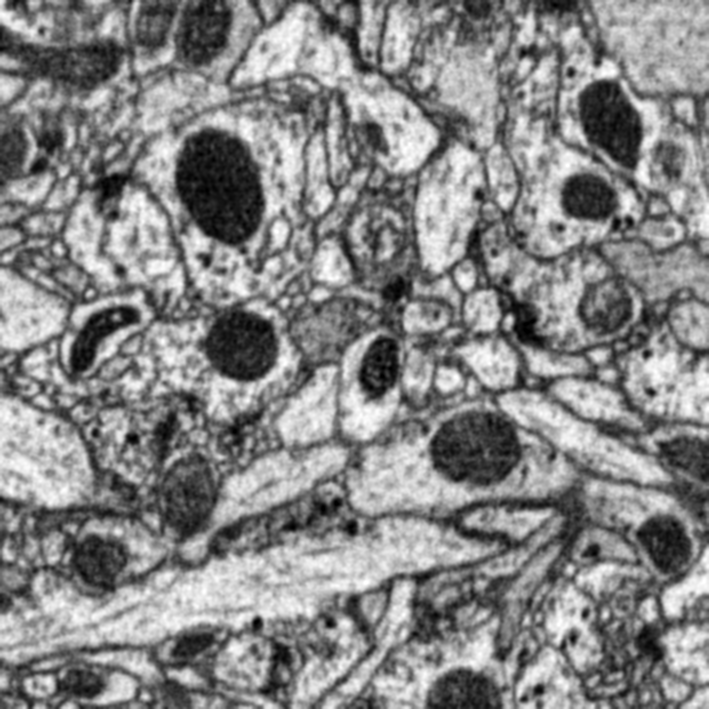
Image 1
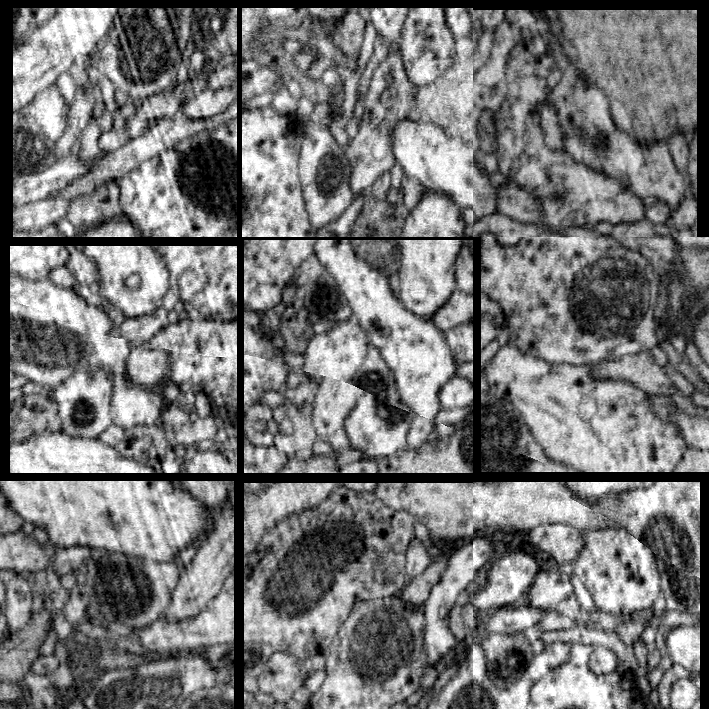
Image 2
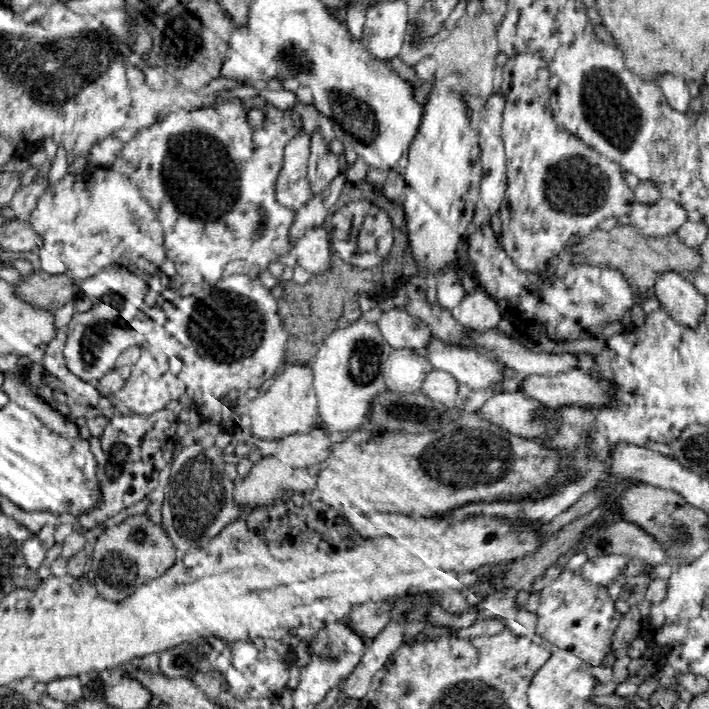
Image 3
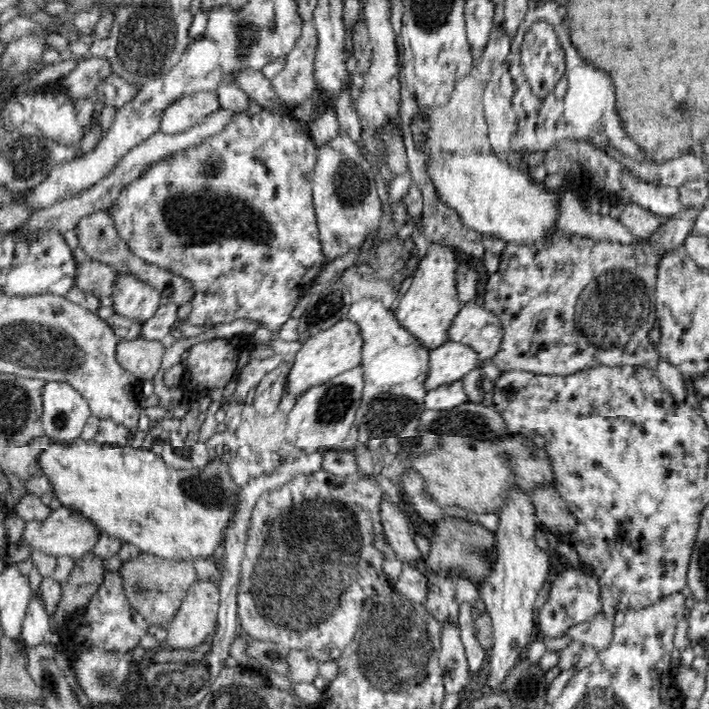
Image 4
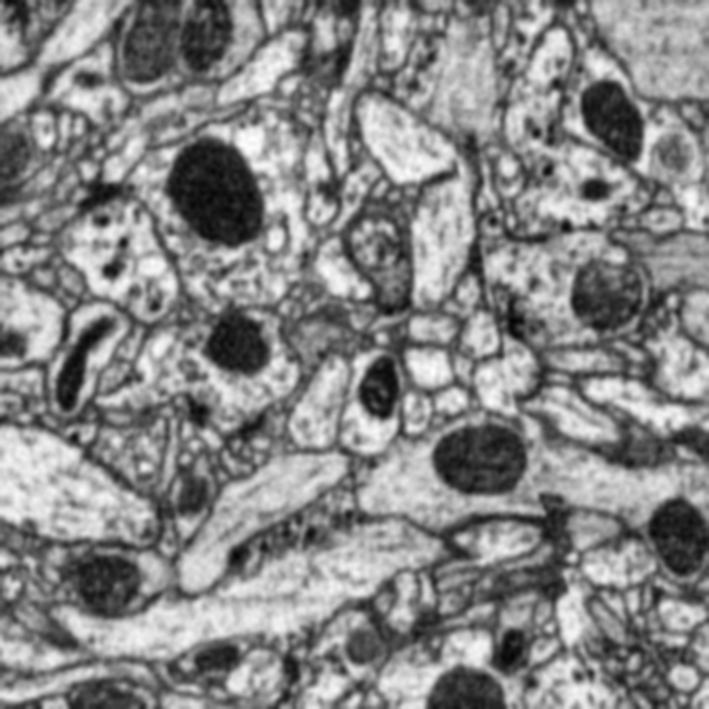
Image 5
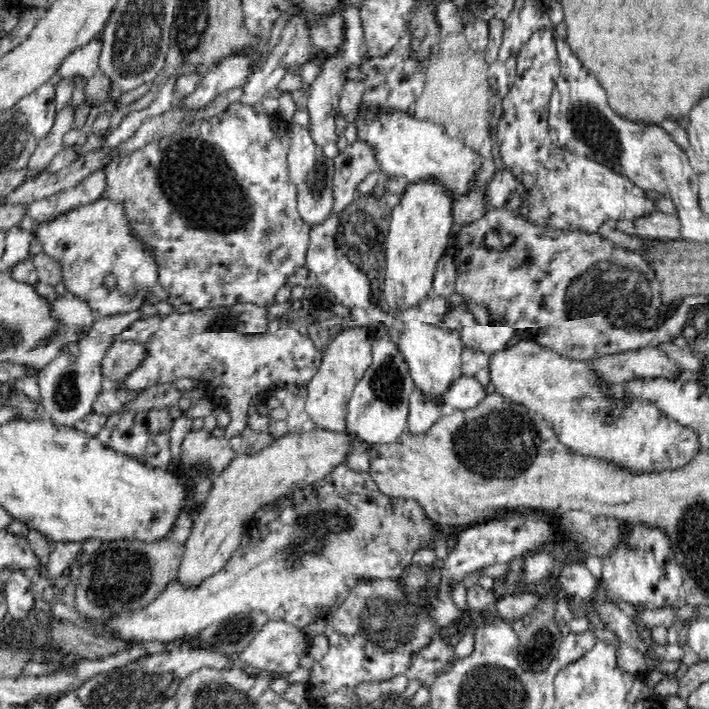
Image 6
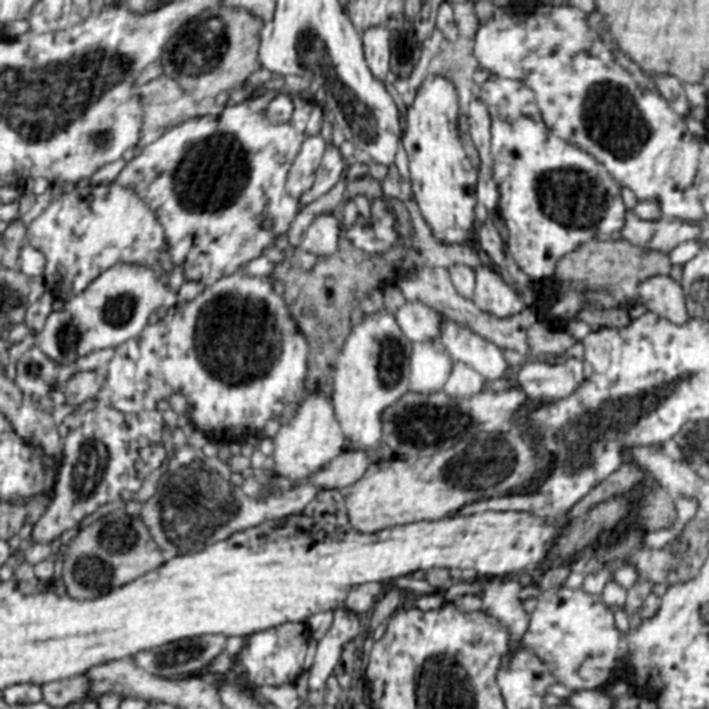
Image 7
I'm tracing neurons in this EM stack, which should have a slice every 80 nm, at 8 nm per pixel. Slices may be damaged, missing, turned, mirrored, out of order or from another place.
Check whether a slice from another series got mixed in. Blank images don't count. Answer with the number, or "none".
none

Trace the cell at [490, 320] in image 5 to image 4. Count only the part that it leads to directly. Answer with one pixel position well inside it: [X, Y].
[452, 362]

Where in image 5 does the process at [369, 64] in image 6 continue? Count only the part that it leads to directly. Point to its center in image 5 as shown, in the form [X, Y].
[414, 86]

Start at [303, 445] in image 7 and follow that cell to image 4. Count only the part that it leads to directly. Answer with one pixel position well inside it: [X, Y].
[333, 351]

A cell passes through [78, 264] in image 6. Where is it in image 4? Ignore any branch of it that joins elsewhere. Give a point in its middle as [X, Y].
[133, 299]

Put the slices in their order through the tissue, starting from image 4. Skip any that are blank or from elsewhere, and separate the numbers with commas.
4, 2, 6, 5, 1, 3, 7

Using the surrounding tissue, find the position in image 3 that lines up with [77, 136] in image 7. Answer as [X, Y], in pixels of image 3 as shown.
[86, 111]

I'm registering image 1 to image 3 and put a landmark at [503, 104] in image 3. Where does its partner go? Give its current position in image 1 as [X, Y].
[508, 124]

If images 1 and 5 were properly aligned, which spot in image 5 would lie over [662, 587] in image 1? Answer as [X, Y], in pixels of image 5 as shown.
[674, 581]

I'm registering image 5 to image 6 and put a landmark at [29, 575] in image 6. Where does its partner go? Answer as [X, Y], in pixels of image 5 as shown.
[23, 577]

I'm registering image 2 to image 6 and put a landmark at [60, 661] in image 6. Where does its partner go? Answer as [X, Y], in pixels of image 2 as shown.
[60, 663]

